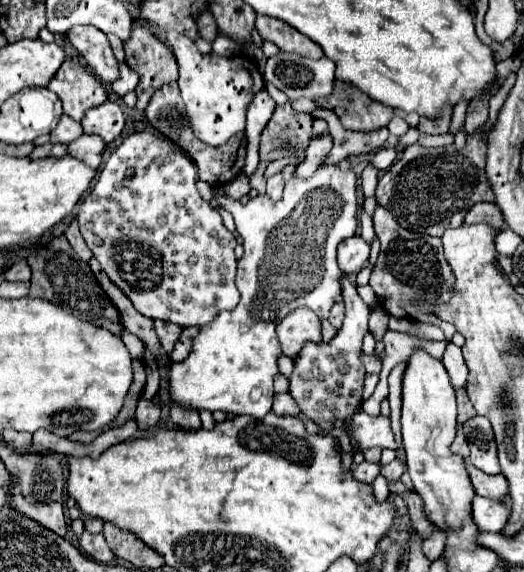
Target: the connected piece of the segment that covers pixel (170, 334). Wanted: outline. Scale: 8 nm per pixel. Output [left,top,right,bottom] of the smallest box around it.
[155,320,183,352]

